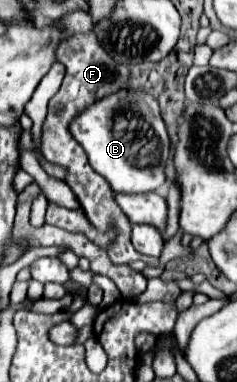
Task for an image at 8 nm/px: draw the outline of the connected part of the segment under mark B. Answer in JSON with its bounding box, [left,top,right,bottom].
[69,89,171,193]

